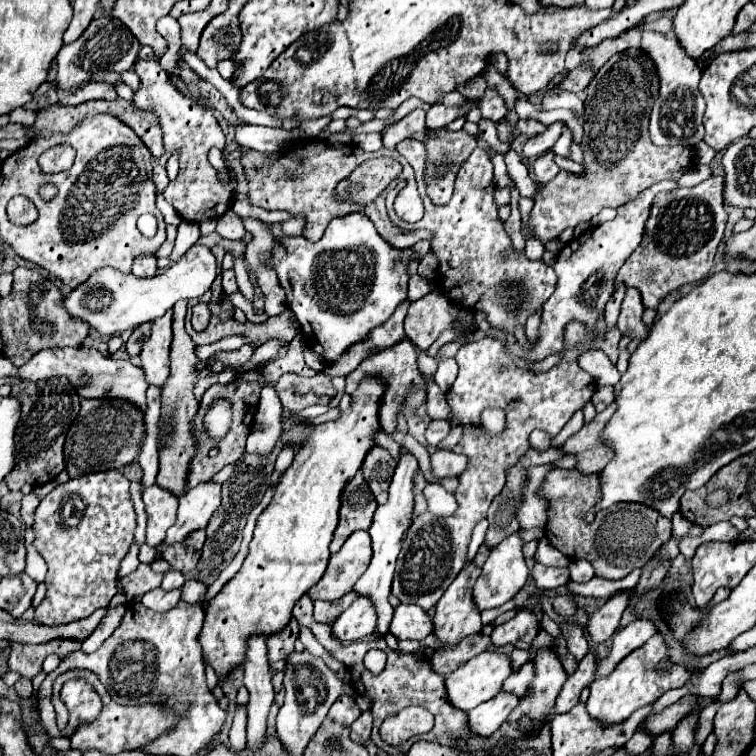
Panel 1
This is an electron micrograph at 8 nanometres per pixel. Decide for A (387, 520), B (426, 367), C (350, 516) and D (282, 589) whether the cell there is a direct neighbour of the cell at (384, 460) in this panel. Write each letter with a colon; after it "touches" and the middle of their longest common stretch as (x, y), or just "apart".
A: touches (390, 483)
B: apart
C: touches (369, 487)
D: touches (365, 456)

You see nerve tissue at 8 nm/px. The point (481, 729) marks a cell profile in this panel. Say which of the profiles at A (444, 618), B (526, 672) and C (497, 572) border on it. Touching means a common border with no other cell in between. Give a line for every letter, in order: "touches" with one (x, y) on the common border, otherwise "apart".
A: apart
B: touches (512, 693)
C: apart

